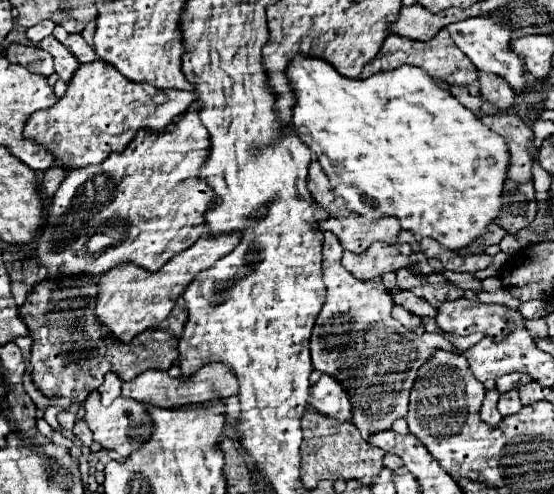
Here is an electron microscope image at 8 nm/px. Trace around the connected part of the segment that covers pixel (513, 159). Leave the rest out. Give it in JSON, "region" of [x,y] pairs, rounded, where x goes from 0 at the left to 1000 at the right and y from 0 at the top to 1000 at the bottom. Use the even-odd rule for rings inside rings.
{"region":[[[899,229],[899,233],[874,233],[866,245],[884,257],[892,269],[906,273],[921,298],[921,334],[917,334],[917,358],[949,370],[960,366],[957,334],[960,334],[960,261],[924,229]]]}

